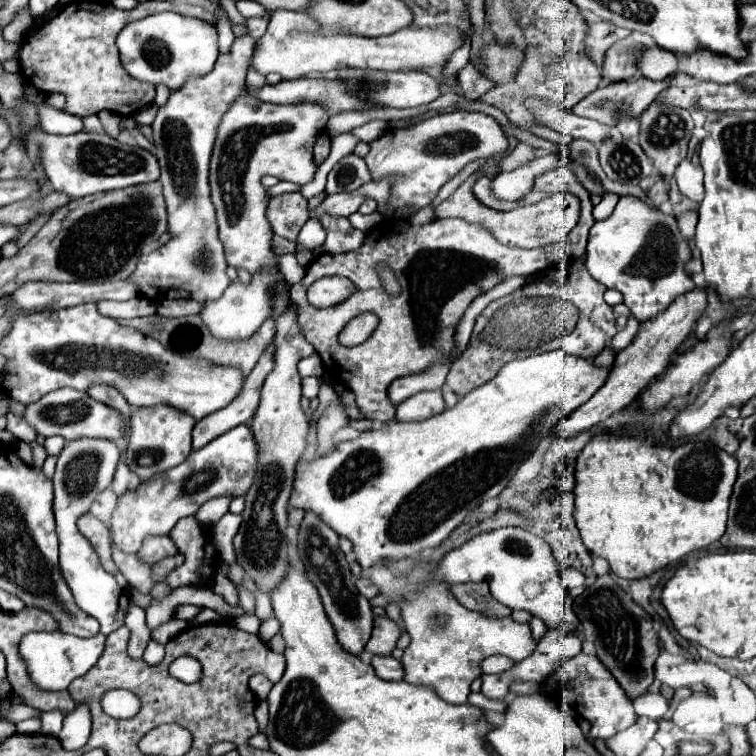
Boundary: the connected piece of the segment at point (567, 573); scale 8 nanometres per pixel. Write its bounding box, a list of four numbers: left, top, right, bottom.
[561,567,585,591]

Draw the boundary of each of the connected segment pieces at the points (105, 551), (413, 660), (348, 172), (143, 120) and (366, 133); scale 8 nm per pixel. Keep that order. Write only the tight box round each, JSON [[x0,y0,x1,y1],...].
[[77,513,117,573],[385,559,537,705],[327,155,371,193],[135,105,157,125],[349,121,387,143]]

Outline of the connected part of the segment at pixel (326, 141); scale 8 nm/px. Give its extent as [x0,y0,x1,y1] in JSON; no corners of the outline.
[313,134,331,165]

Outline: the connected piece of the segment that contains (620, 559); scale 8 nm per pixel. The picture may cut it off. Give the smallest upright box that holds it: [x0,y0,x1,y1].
[573,431,737,579]

